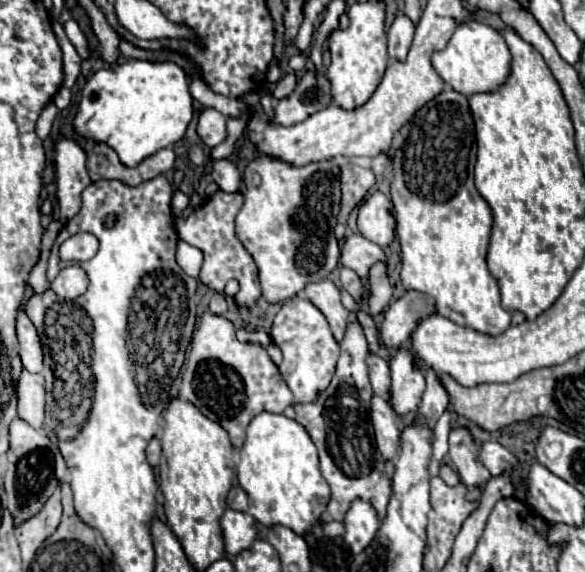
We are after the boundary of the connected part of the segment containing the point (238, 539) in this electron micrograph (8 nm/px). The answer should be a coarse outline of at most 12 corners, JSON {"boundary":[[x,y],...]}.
{"boundary":[[227,508],[221,518],[225,552],[237,556],[257,538],[251,514]]}

